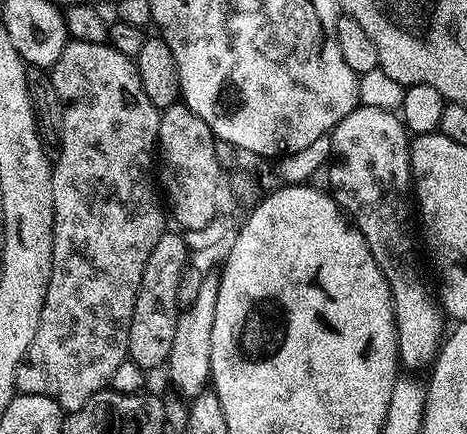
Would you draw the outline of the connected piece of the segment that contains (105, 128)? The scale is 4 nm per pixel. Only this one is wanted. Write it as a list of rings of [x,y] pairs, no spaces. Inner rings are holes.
[[[69,39],[62,54],[58,54],[58,62],[52,64],[50,75],[58,98],[66,102],[62,114],[60,146],[52,170],[52,197],[54,198],[52,269],[50,270],[50,282],[46,286],[46,298],[42,302],[38,330],[34,330],[34,342],[30,342],[26,354],[20,359],[20,365],[16,367],[16,392],[42,394],[46,398],[54,398],[54,402],[58,402],[61,412],[71,414],[82,410],[82,406],[86,406],[86,402],[91,396],[105,391],[112,383],[114,370],[118,370],[118,366],[122,366],[122,362],[128,359],[130,322],[134,318],[134,306],[138,298],[142,274],[146,270],[146,258],[150,258],[150,250],[154,250],[154,246],[158,246],[158,238],[162,238],[162,234],[166,230],[166,224],[164,224],[166,208],[162,203],[161,193],[158,191],[157,177],[156,180],[152,177],[152,164],[154,168],[154,157],[158,152],[156,139],[158,138],[161,109],[156,108],[154,102],[150,102],[150,98],[146,98],[146,90],[142,90],[142,82],[138,78],[138,70],[133,57],[118,54],[118,50],[114,50],[107,42],[95,44]]]

